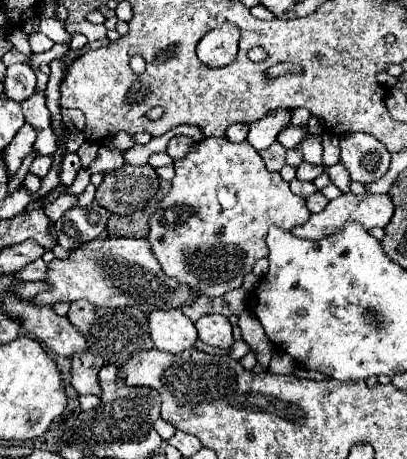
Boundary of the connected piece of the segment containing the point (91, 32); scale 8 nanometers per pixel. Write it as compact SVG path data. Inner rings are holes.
M83 21L81 23L66 23L64 29L70 33L70 35L76 35L76 33L82 33L85 35L89 42L100 41L106 38L107 29L104 25L92 24L89 21Z

